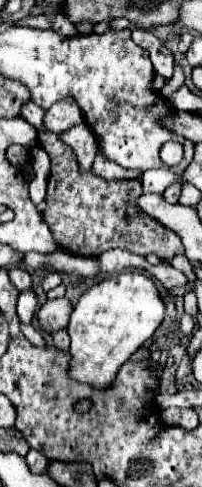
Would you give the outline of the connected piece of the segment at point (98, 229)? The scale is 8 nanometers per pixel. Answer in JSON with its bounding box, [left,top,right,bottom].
[23,102,183,258]

